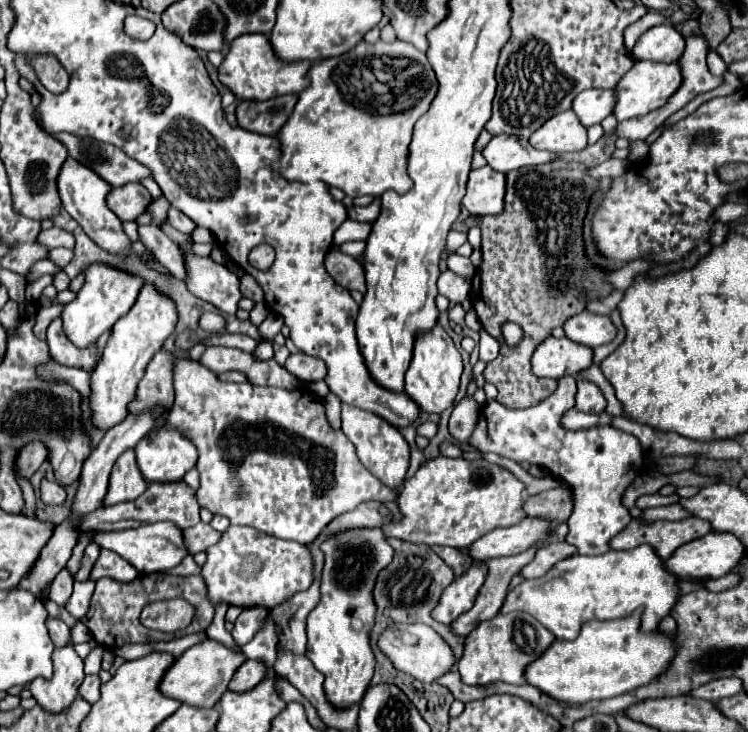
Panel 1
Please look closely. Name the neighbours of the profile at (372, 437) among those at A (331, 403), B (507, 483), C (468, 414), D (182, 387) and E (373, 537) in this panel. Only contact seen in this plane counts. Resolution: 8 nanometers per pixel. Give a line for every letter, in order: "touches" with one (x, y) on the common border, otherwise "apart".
A: touches (340, 416)
B: touches (402, 486)
C: apart
D: touches (364, 465)
E: apart

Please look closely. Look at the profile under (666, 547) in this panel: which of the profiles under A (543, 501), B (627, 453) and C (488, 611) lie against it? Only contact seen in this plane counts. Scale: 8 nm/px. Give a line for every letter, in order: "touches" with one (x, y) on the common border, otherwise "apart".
A: apart
B: touches (618, 533)
C: apart

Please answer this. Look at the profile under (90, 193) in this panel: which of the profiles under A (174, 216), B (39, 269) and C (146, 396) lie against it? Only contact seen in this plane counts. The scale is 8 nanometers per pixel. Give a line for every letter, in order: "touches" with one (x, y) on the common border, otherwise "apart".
A: apart
B: apart
C: apart

